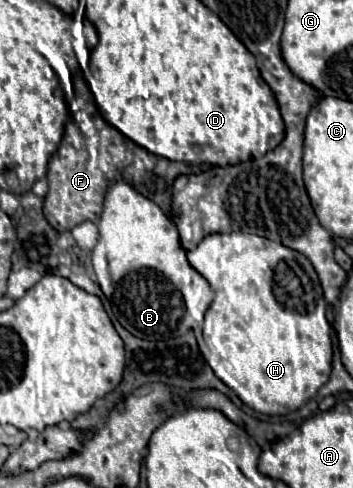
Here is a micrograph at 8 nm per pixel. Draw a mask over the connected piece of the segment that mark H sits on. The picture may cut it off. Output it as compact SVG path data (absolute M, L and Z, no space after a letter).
M215 233L215 235L207 235L193 251L187 253L189 263L209 281L211 289L215 291L215 299L211 303L211 307L205 313L205 323L203 323L203 339L205 349L201 349L201 355L206 363L212 368L213 372L231 391L235 391L235 395L251 409L265 413L268 416L281 415L285 416L289 411L299 409L305 401L315 398L319 387L323 383L327 383L329 373L331 373L331 357L333 357L333 349L331 349L331 325L325 319L325 311L327 311L327 303L323 297L323 289L319 283L319 277L311 265L311 261L307 257L303 257L301 253L277 243L277 241L269 241L265 237L259 235L247 235L247 233Z

